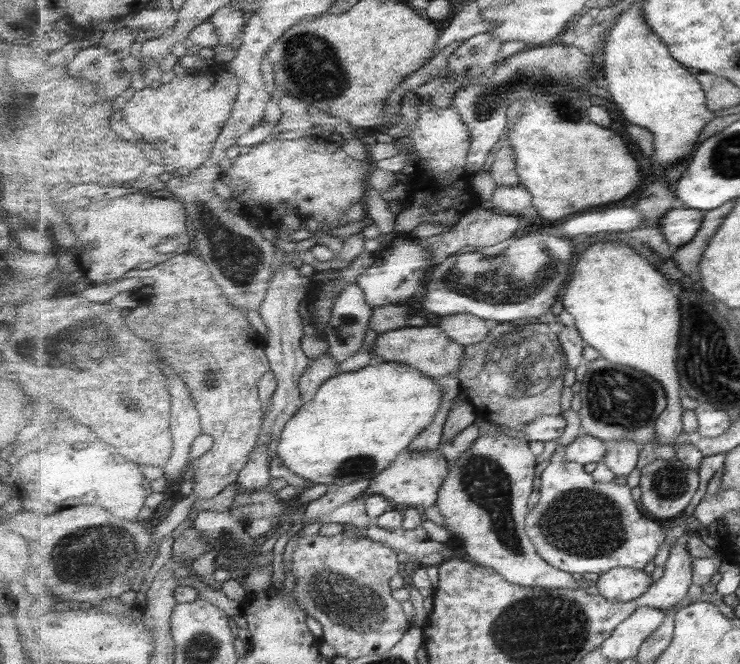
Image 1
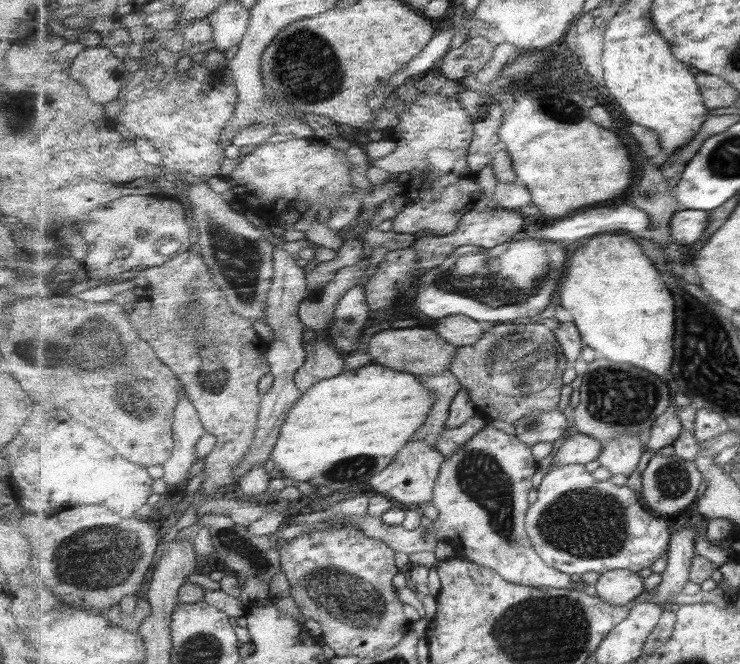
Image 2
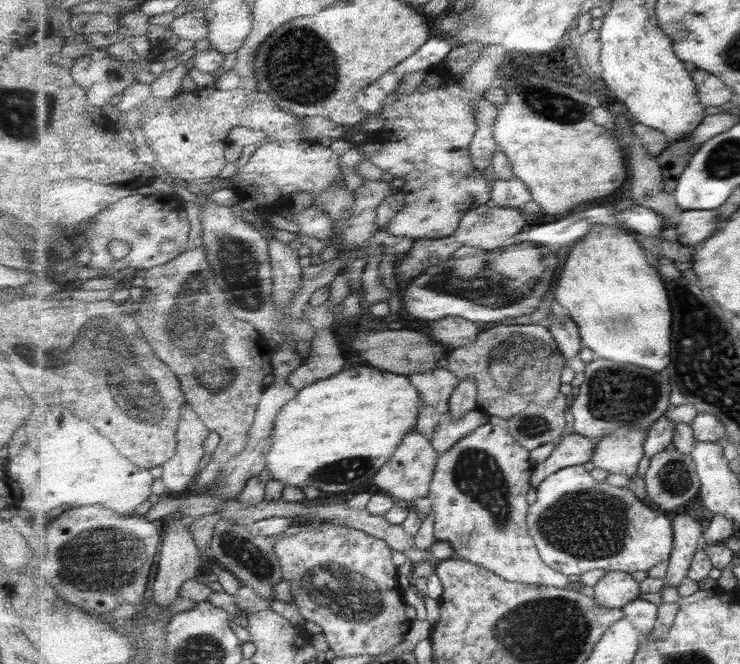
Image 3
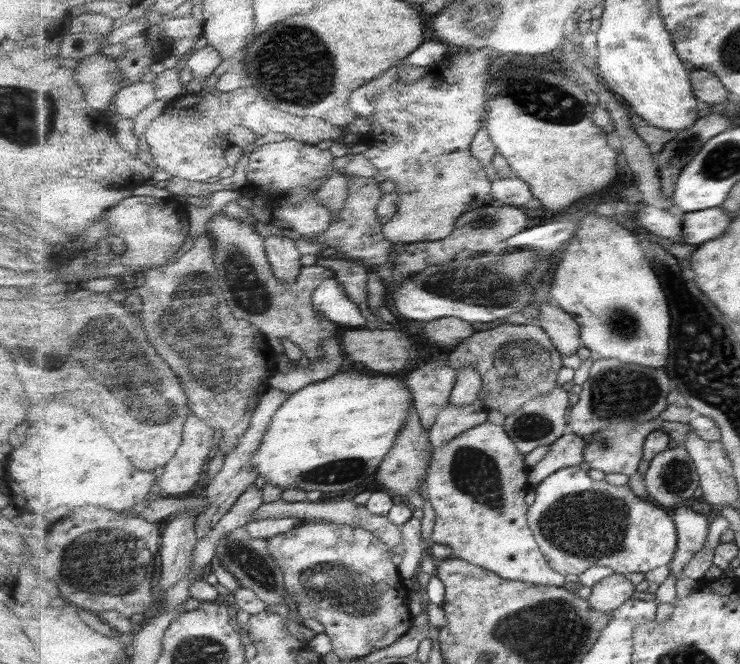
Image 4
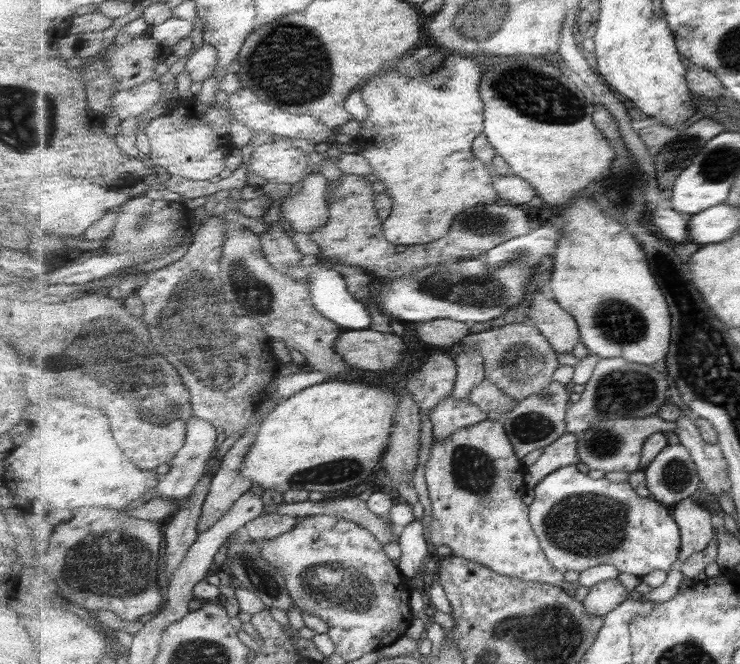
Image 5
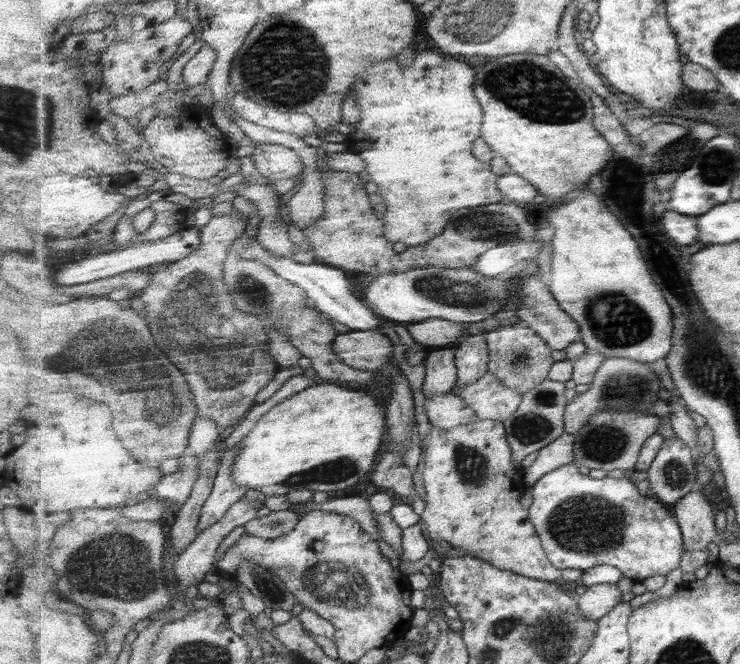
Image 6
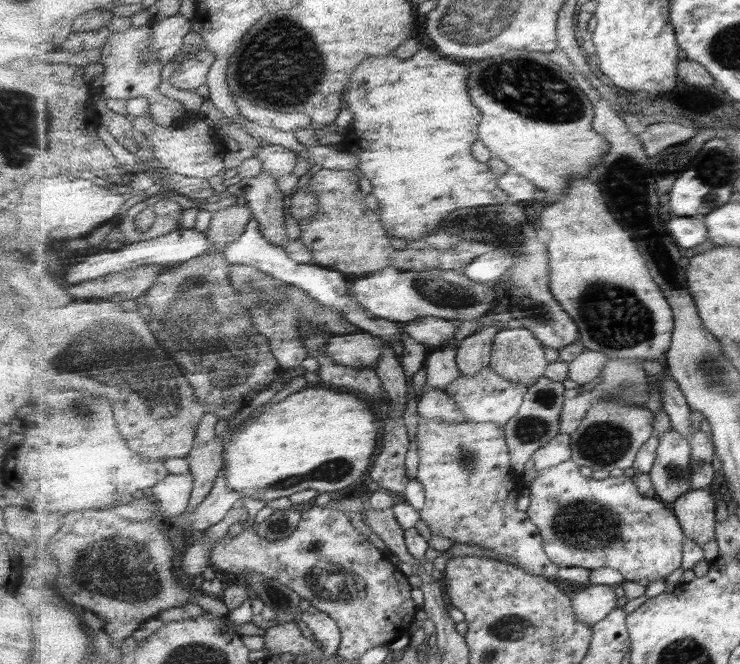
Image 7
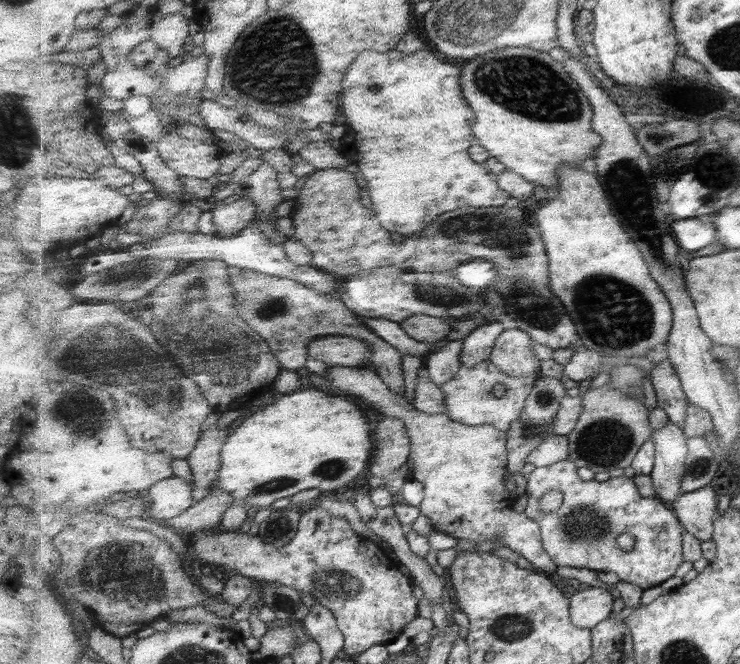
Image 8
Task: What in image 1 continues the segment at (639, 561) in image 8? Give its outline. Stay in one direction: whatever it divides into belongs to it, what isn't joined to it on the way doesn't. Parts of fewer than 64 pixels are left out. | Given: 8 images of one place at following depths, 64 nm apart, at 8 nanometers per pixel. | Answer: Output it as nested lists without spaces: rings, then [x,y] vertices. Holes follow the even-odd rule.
[[[557,446],[551,458],[551,464],[542,472],[542,485],[539,490],[541,500],[535,509],[531,509],[526,518],[526,530],[540,555],[551,566],[555,566],[571,574],[585,574],[595,572],[600,575],[608,573],[617,567],[643,570],[647,564],[655,562],[659,550],[667,540],[665,528],[659,520],[652,518],[641,508],[639,501],[635,501],[631,488],[627,484],[614,482],[600,483],[592,474],[585,472],[580,463],[571,463],[564,458],[565,446]]]

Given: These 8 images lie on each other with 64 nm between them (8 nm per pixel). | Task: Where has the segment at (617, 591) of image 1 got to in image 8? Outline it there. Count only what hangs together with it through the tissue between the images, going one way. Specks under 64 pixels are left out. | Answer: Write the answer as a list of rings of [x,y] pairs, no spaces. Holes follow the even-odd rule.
[[[589,587],[570,598],[572,620],[581,628],[593,629],[611,617],[615,596],[606,587]]]

